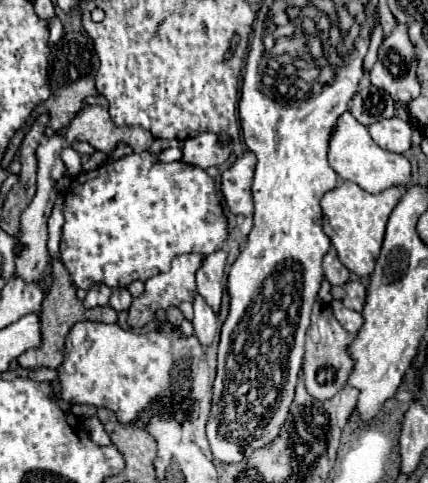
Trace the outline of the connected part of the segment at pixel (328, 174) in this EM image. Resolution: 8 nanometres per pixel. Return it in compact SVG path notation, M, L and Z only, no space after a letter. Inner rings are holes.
M359 35L354 43L354 49L347 56L346 64L340 66L340 70L336 72L338 78L344 82L332 82L328 86L322 88L322 94L314 94L310 98L306 98L304 102L284 102L282 98L278 96L266 96L266 92L262 92L262 74L260 74L260 62L252 60L246 64L246 70L244 70L244 88L242 88L242 96L240 96L240 104L238 104L238 112L240 112L240 126L242 126L242 134L244 134L244 140L246 140L246 146L256 154L258 158L258 164L256 164L256 170L254 170L254 182L252 182L252 198L254 198L254 226L252 226L252 232L248 234L248 242L246 246L242 248L240 256L236 258L236 262L232 264L230 268L230 274L228 274L228 298L230 298L230 308L228 308L228 316L222 324L222 330L220 330L220 342L218 342L218 372L216 372L216 380L214 380L214 394L212 394L212 406L210 406L210 418L206 422L206 436L208 436L208 442L210 442L210 448L212 448L212 454L216 460L220 462L226 462L226 464L232 464L232 462L242 462L242 460L248 460L256 450L268 446L272 440L278 438L280 434L280 428L284 426L284 420L288 416L288 410L294 402L294 390L296 390L296 384L298 384L298 372L302 368L302 356L304 356L304 336L306 336L306 330L310 326L310 310L312 310L312 304L316 300L316 294L320 290L320 284L324 280L324 272L322 272L322 258L324 254L328 252L330 248L330 238L322 232L322 208L320 208L320 198L338 184L338 176L336 172L330 168L328 164L328 158L326 158L326 152L328 152L328 140L330 140L330 128L334 128L334 120L348 108L348 102L352 100L354 92L356 92L356 82L354 80L358 74L358 68L350 68L347 66L352 62L350 58L357 58L362 54L353 54L352 52L366 52L360 51L362 46L369 45L370 37L363 38ZM246 84L252 86L260 86L260 88L252 88L252 94L246 94Z

